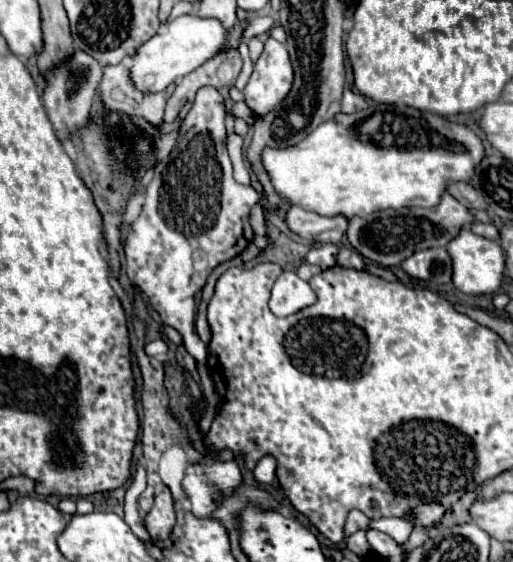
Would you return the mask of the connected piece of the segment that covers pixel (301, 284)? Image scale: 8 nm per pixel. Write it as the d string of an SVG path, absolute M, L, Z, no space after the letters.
M283 271L275 281L269 307L277 317L287 317L301 311L303 307L313 305L315 301L317 295L307 281L303 281L293 271Z

